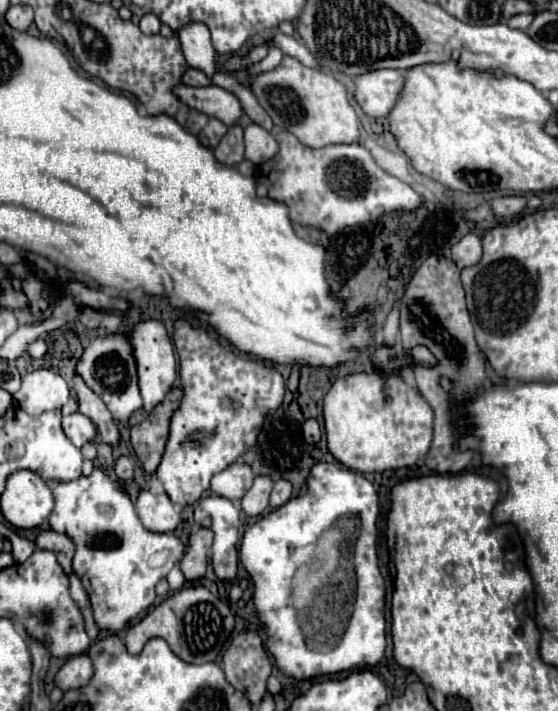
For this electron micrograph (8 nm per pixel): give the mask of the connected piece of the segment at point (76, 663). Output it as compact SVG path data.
M81 653L77 657L71 657L55 675L55 683L61 691L69 691L69 689L79 689L85 687L89 683L93 675L93 665L87 653Z

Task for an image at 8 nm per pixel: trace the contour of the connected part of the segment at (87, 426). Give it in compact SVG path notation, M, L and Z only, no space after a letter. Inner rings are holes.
M79 411L63 417L63 431L71 439L71 443L79 449L85 443L93 443L97 437L97 429L95 429L93 421L89 421L89 417L81 415Z

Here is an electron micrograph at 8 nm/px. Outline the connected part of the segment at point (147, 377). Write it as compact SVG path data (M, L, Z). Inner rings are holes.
M139 321L127 327L127 337L129 343L133 345L133 357L137 357L137 375L139 375L139 389L143 397L143 409L149 413L157 403L163 401L163 397L167 395L167 391L171 389L177 377L173 345L161 321Z

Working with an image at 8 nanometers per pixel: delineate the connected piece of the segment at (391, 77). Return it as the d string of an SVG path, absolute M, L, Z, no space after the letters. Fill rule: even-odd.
M375 69L353 77L355 101L369 117L387 117L399 99L403 73L397 69Z

